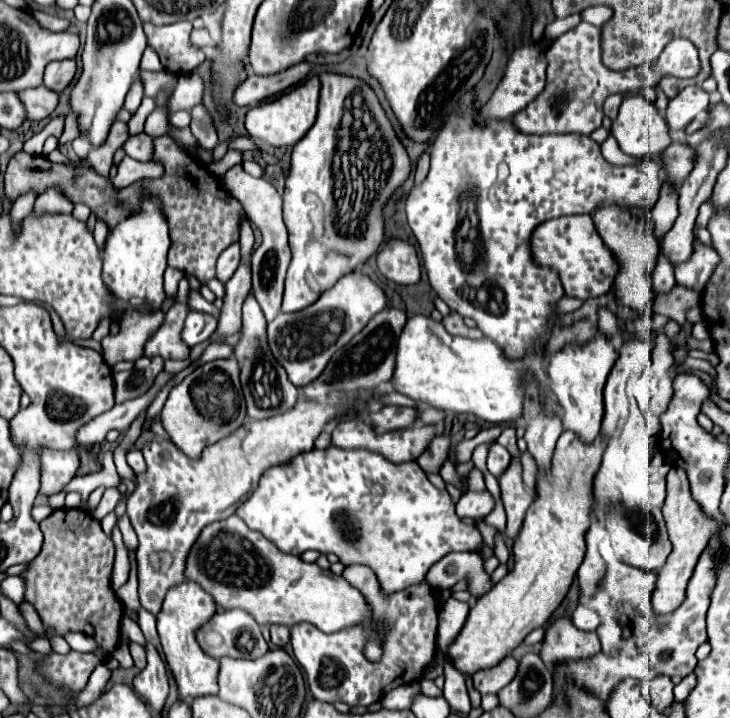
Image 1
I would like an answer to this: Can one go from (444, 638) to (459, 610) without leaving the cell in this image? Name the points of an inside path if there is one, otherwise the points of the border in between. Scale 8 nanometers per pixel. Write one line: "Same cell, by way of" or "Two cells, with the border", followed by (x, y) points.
Same cell, by way of (454, 625)

